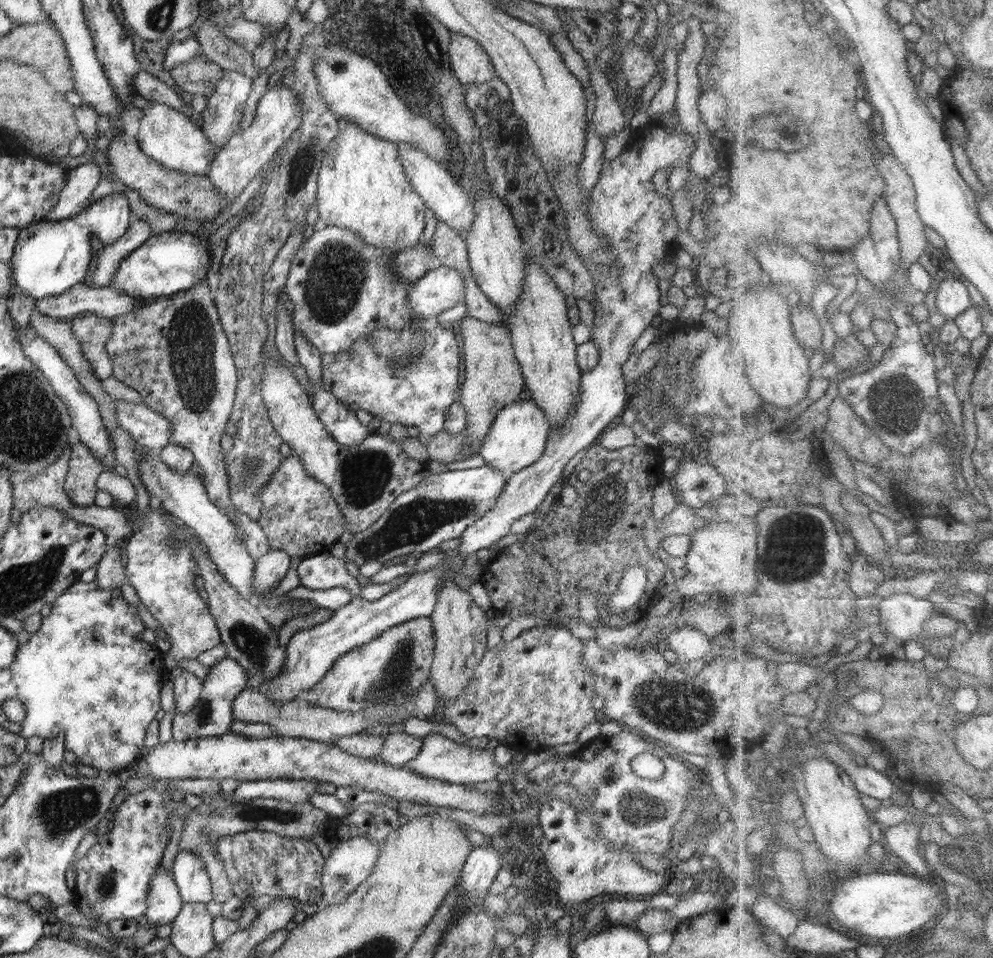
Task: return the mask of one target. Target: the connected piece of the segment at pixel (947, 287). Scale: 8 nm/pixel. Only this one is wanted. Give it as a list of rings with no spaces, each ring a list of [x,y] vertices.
[[[953,272],[949,278],[941,282],[936,303],[940,314],[947,321],[957,321],[974,306],[966,279]]]

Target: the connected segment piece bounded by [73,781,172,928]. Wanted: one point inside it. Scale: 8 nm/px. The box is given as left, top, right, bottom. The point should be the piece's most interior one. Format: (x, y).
(112, 882)

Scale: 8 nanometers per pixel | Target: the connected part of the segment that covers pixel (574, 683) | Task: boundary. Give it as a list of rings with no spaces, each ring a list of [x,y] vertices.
[[[562,626],[532,627],[511,642],[501,641],[496,647],[486,650],[464,695],[455,700],[440,699],[439,709],[430,722],[453,725],[468,738],[496,738],[500,744],[525,755],[575,742],[584,727],[596,721],[596,710],[592,707],[592,700],[596,698],[596,692],[592,690],[594,680],[592,672],[582,664],[580,653],[582,640]]]

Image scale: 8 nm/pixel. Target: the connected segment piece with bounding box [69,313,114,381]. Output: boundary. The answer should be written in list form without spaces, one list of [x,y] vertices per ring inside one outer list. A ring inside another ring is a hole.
[[[90,313],[81,314],[69,321],[72,332],[81,344],[86,360],[94,368],[96,378],[102,381],[111,376],[112,361],[106,352],[105,344],[111,337],[114,320]]]

